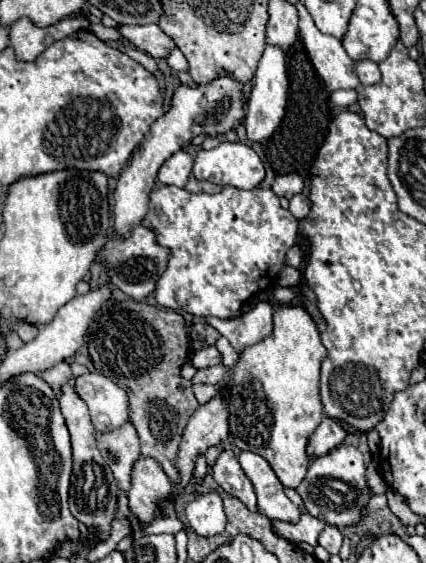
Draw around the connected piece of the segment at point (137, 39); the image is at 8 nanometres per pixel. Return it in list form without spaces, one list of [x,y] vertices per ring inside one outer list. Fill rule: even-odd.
[[[146,24],[146,26],[118,26],[118,32],[124,40],[128,40],[138,50],[146,52],[152,58],[166,58],[168,50],[174,46],[174,42],[160,30],[158,24]]]

